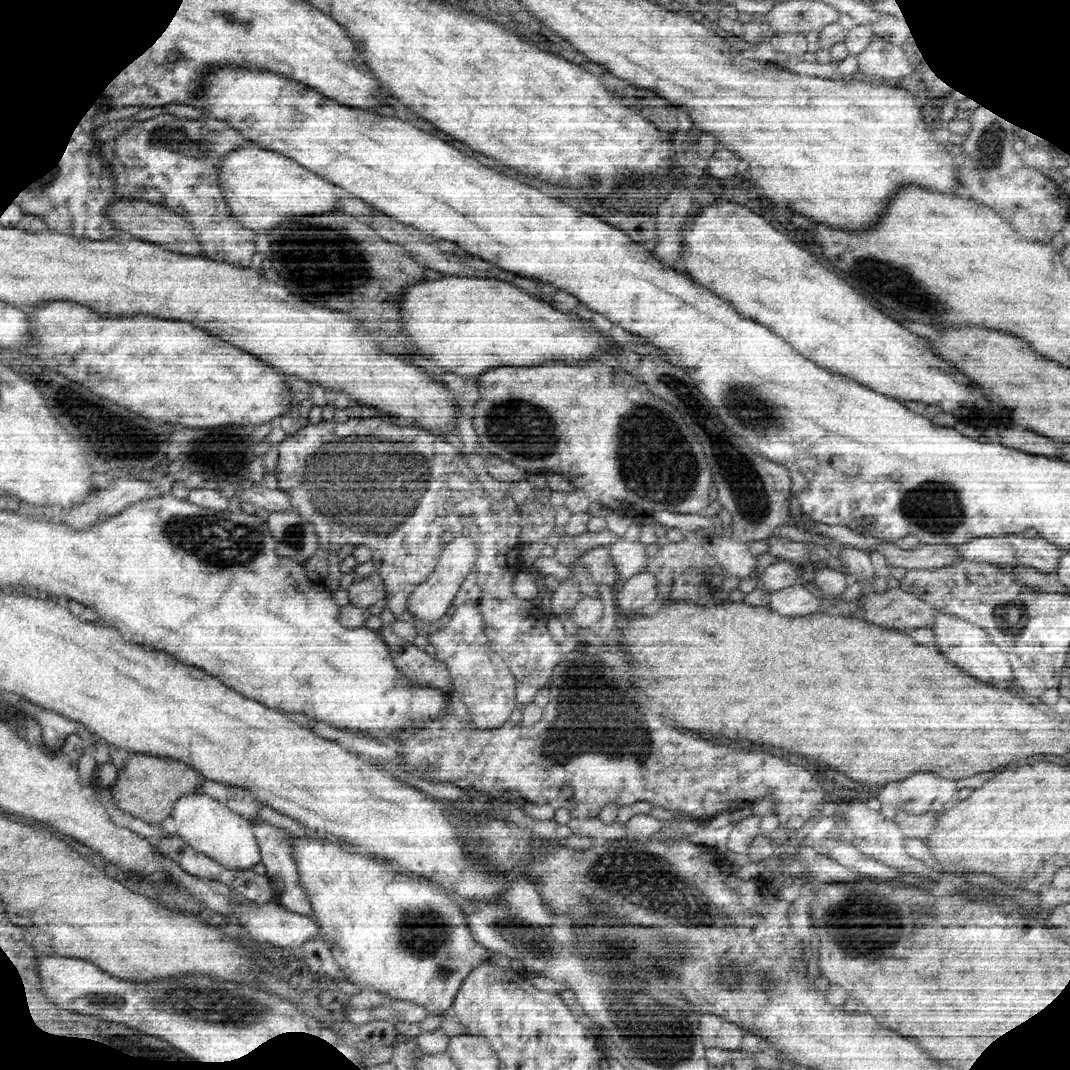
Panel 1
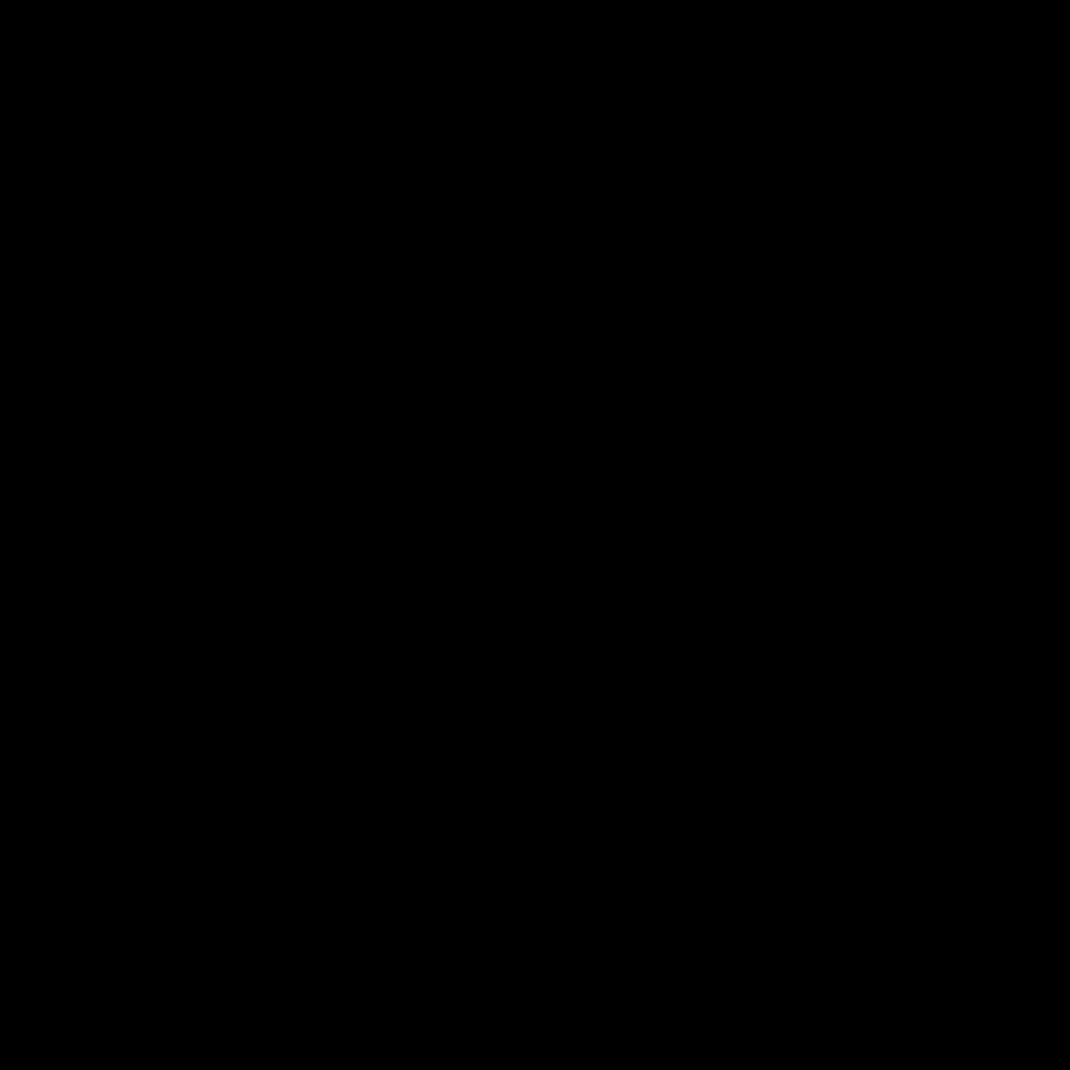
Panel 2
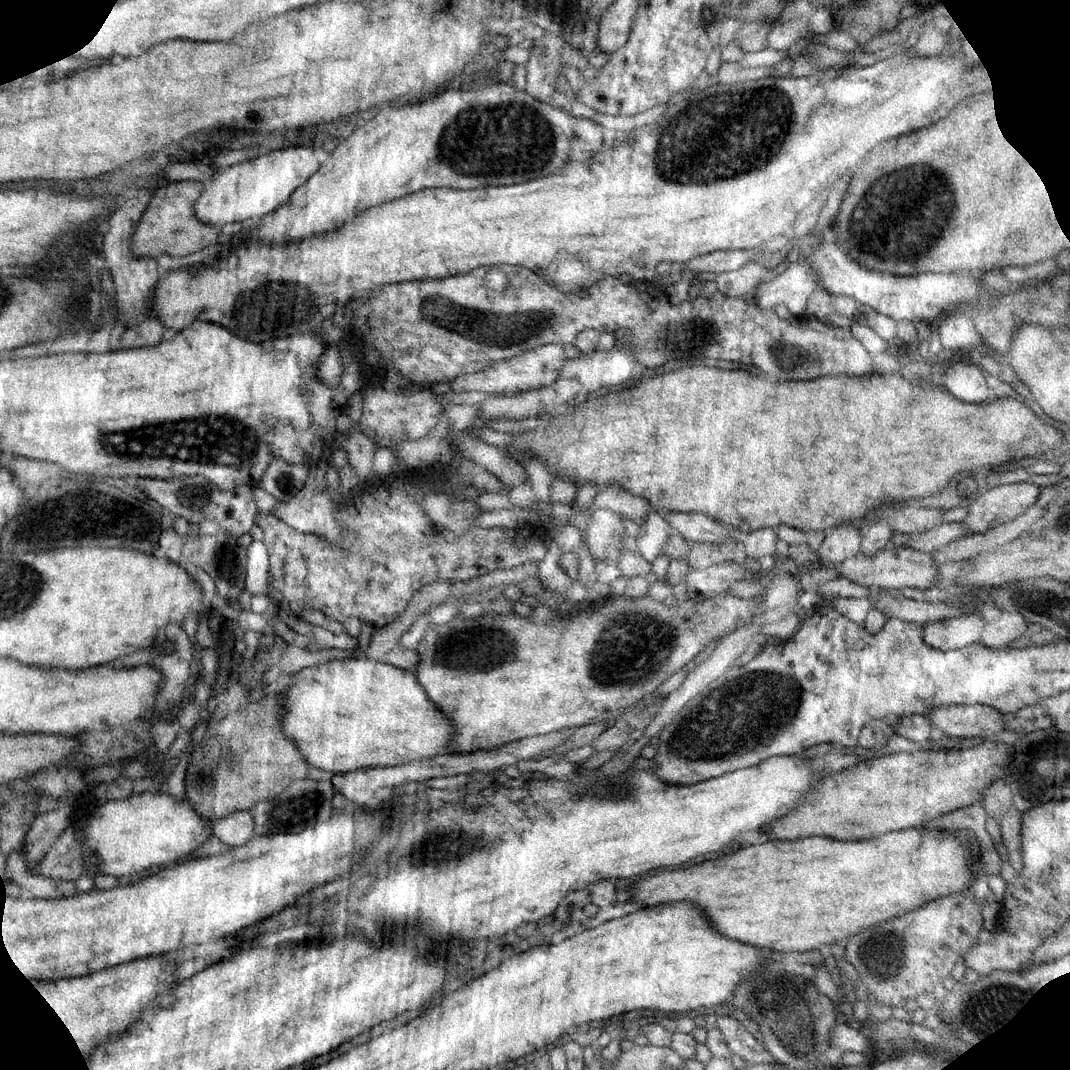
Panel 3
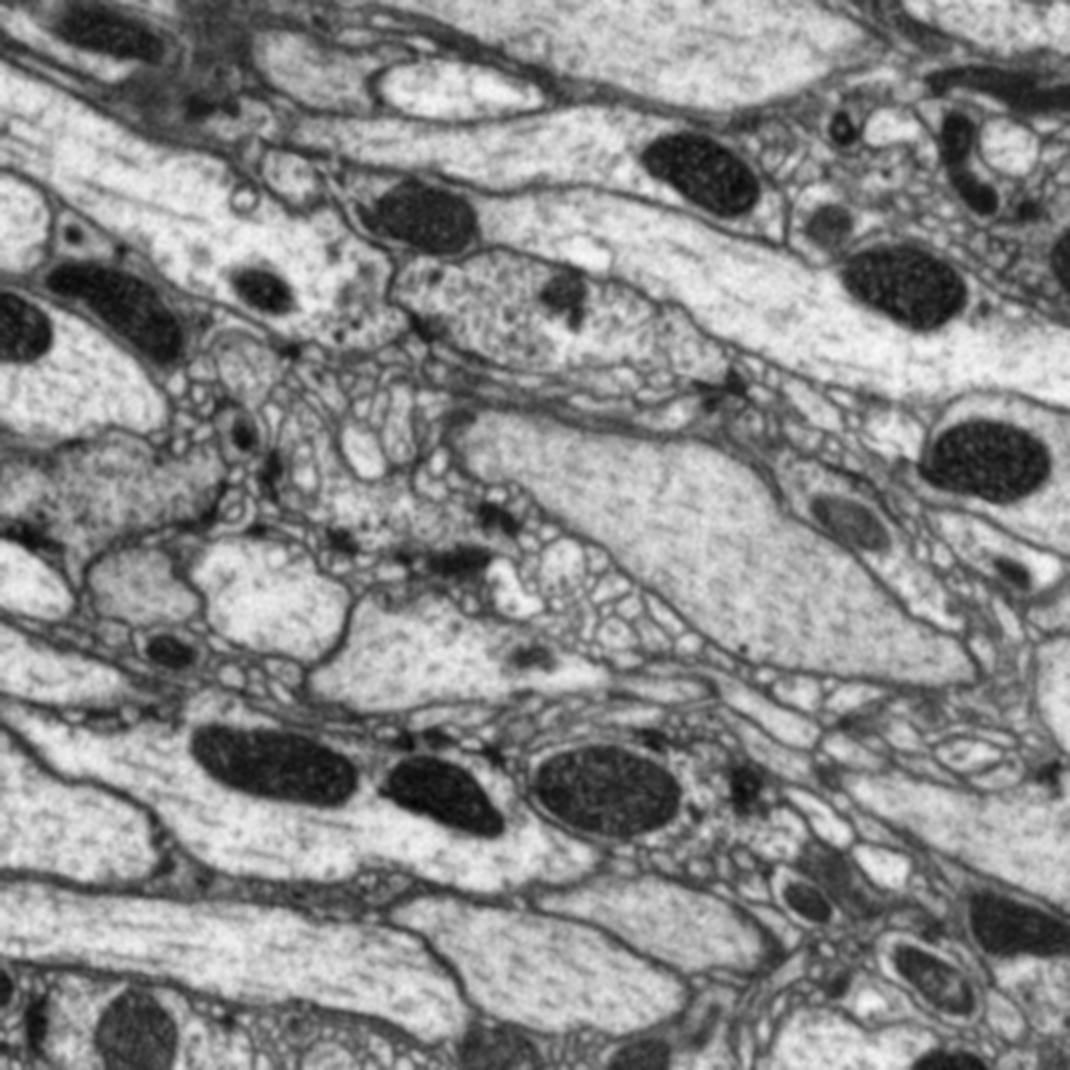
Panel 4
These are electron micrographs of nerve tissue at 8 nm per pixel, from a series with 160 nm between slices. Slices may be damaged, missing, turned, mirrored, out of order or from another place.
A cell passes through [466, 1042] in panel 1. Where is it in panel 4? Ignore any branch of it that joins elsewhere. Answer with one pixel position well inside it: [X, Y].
[891, 126]

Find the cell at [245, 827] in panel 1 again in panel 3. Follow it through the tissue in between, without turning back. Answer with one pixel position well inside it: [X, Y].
[242, 192]

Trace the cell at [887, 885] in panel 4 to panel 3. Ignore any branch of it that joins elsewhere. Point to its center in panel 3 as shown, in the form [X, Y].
[1011, 626]

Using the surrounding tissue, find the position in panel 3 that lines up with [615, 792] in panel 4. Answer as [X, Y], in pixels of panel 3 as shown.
[750, 718]

